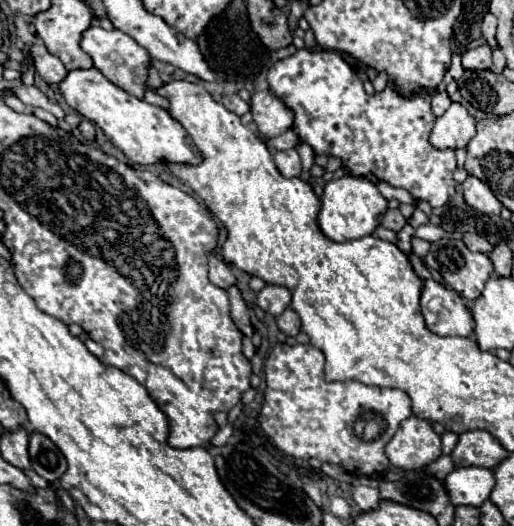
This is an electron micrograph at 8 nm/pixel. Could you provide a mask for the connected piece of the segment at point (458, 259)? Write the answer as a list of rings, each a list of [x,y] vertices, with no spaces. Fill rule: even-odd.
[[[452,238],[432,242],[424,260],[430,268],[438,270],[444,282],[460,292],[468,302],[480,298],[486,280],[494,272],[492,260],[486,254],[470,252],[462,240]]]

